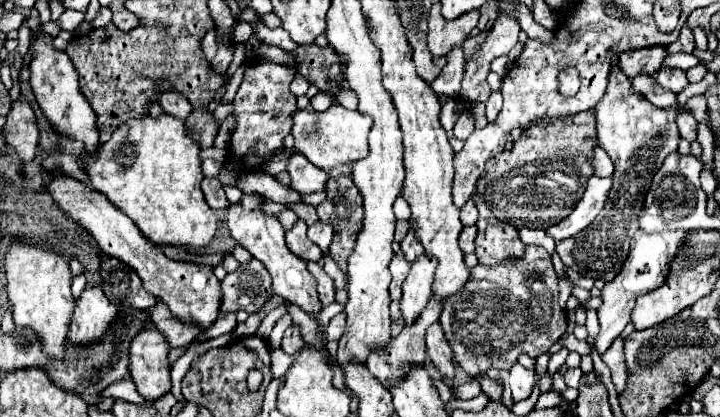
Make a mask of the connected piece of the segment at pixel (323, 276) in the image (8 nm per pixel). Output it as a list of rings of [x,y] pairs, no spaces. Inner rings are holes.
[[[307,263],[309,273],[313,275],[313,279],[317,281],[317,291],[319,291],[319,299],[323,303],[323,307],[331,305],[335,301],[335,287],[333,287],[333,279],[323,271],[321,263]]]

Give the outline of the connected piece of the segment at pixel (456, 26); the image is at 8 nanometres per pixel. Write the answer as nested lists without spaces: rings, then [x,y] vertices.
[[[433,3],[429,11],[429,33],[427,33],[427,47],[433,55],[445,55],[451,51],[453,45],[461,45],[469,31],[477,25],[481,13],[469,11],[459,19],[447,21],[441,15],[441,3]]]

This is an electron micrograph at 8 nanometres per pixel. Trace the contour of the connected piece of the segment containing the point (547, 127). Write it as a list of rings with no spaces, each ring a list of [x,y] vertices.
[[[583,111],[579,115],[571,115],[571,119],[555,119],[555,123],[533,123],[519,141],[513,143],[513,149],[491,157],[485,163],[485,171],[477,181],[475,193],[483,199],[483,203],[493,211],[493,215],[501,221],[513,223],[515,227],[537,227],[547,229],[561,219],[565,219],[575,203],[585,193],[587,179],[593,175],[591,165],[591,149],[597,143],[595,139],[595,111]]]

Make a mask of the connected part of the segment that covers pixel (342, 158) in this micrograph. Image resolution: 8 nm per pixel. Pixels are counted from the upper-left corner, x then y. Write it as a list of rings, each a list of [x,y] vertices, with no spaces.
[[[333,103],[327,111],[317,113],[313,109],[297,109],[293,115],[291,135],[295,137],[295,151],[305,155],[313,165],[323,171],[331,171],[339,165],[353,163],[353,159],[361,159],[367,155],[367,133],[371,129],[371,119],[361,115],[359,111],[349,111],[337,103]]]

